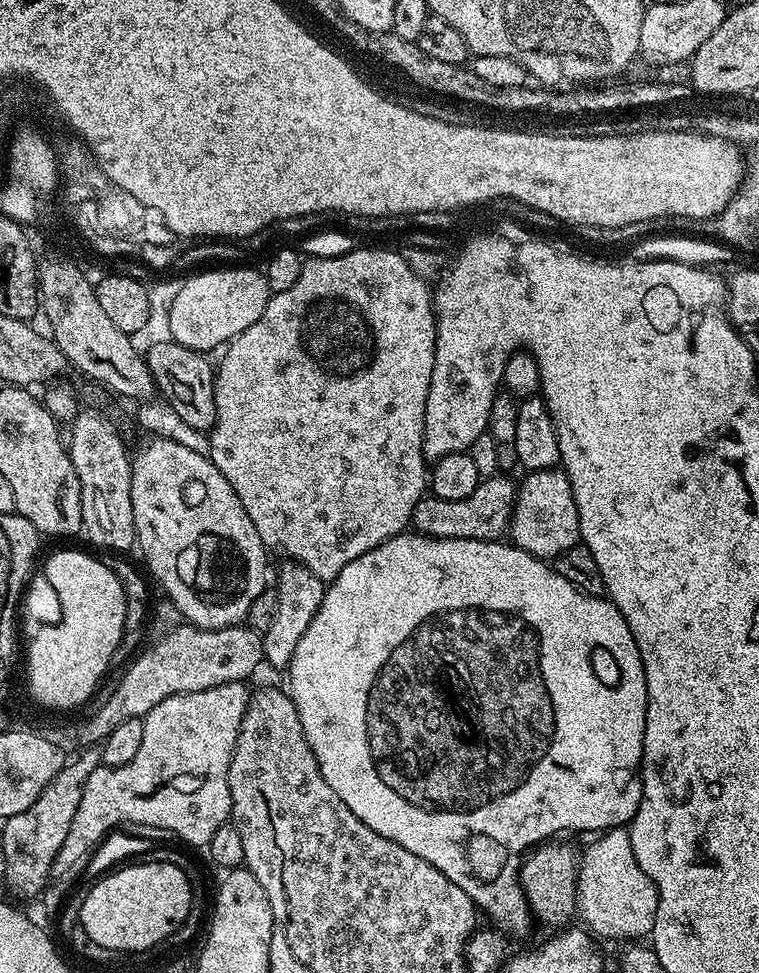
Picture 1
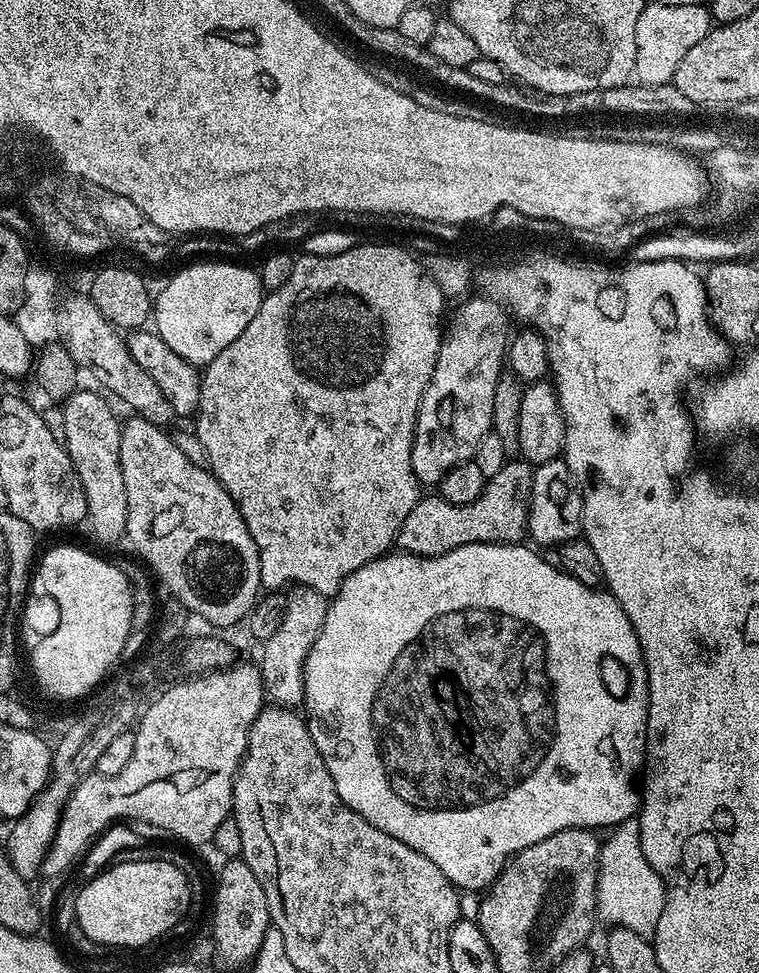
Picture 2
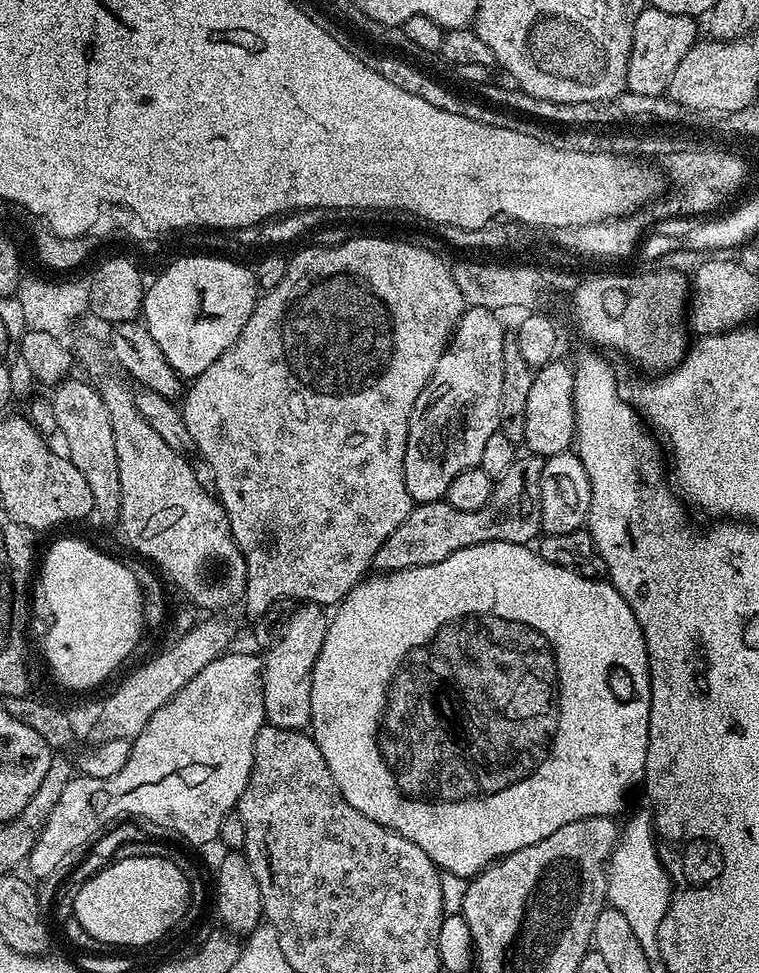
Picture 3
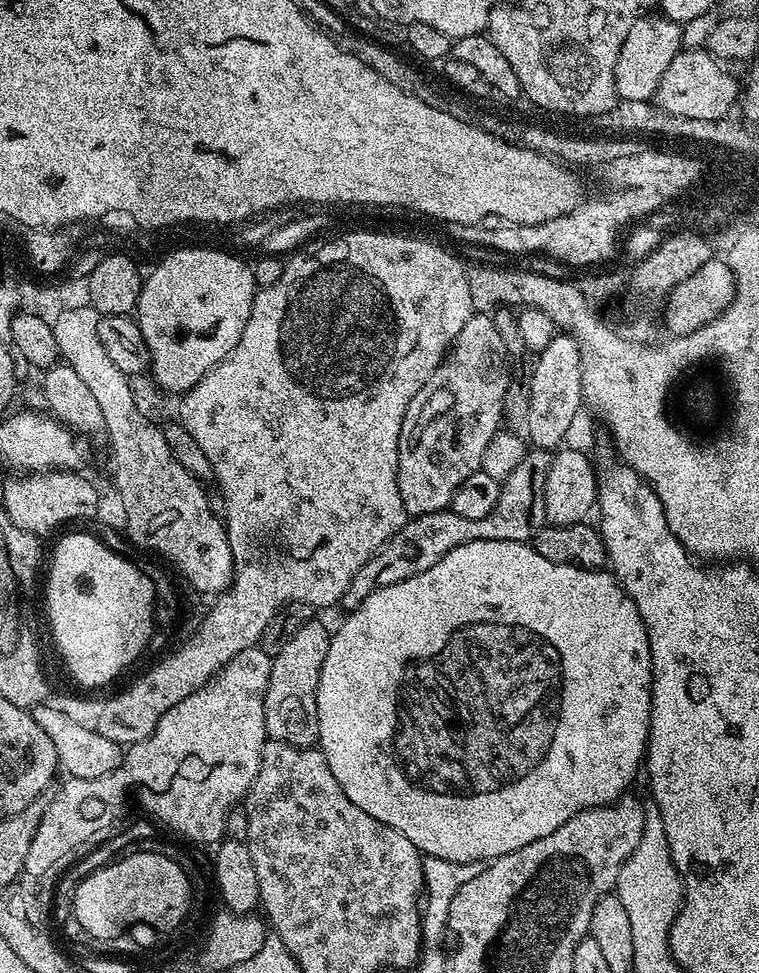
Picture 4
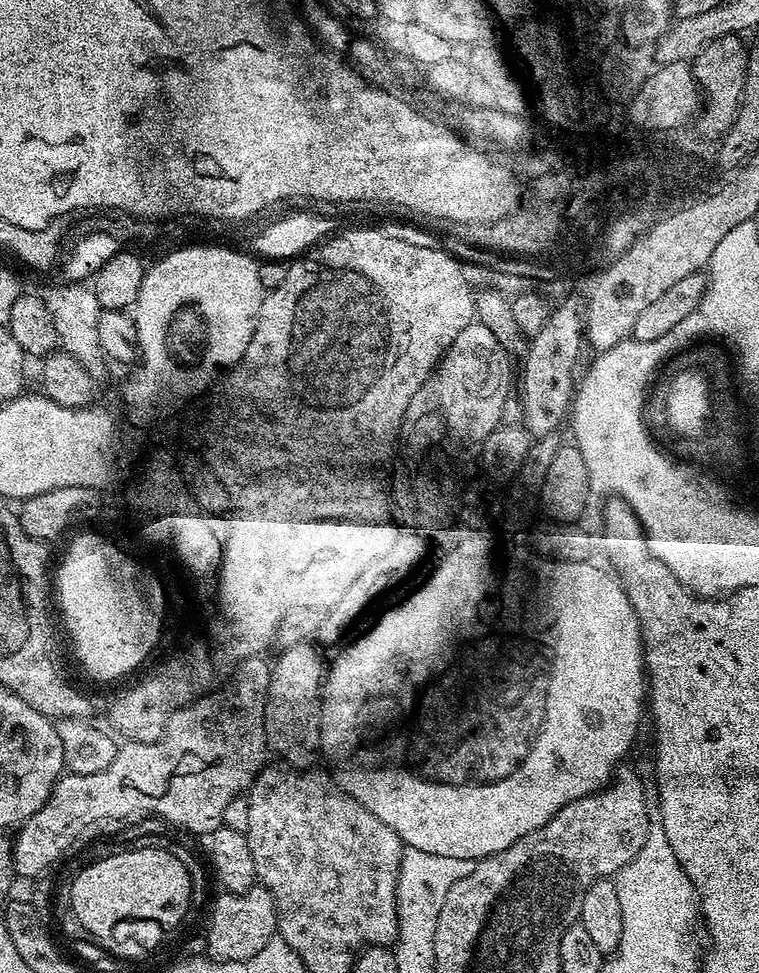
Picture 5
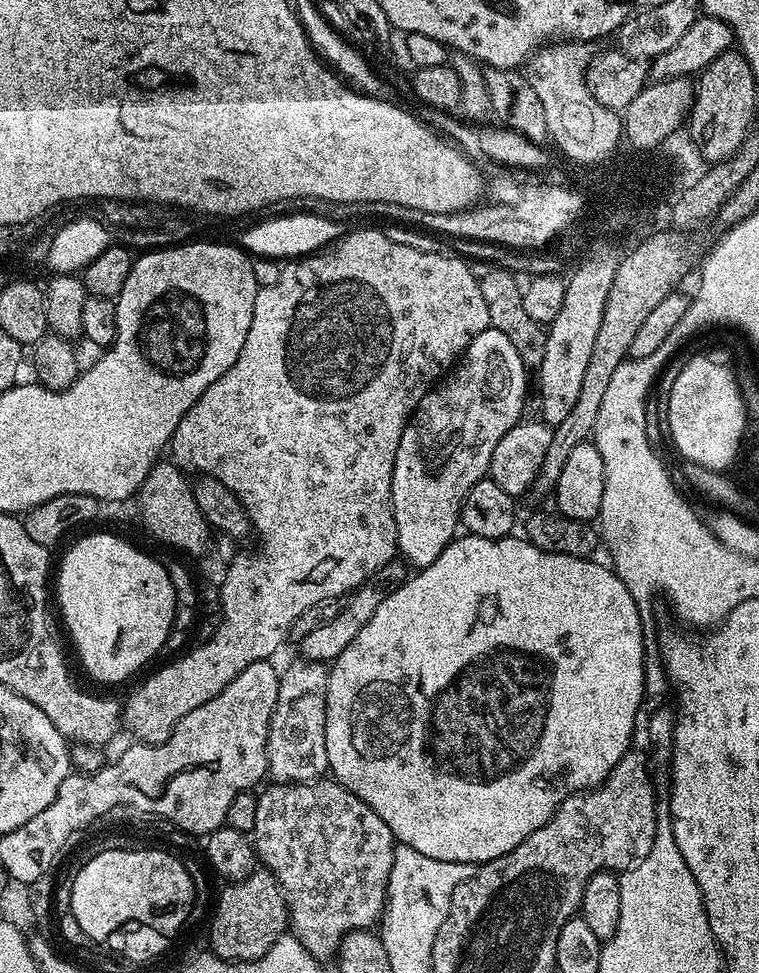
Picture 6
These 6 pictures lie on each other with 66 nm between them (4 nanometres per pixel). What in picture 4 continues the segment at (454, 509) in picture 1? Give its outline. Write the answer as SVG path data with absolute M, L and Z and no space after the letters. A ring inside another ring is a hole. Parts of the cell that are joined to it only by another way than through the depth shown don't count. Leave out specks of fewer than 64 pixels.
M533 447L525 451L522 462L510 470L510 474L502 482L498 506L486 514L486 518L461 518L451 510L431 512L421 516L413 516L398 529L393 536L380 547L375 556L350 578L350 586L338 602L345 613L353 612L370 594L386 586L394 586L406 578L414 578L414 574L422 574L422 570L430 570L434 562L442 562L450 550L463 544L485 540L486 542L518 542L529 543L546 527L546 474L550 474L553 453L546 448Z

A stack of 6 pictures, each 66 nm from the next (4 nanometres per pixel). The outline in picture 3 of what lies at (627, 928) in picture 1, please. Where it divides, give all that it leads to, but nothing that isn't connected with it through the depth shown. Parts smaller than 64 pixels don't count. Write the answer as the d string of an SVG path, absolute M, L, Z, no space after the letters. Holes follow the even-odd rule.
M649 807L638 809L623 825L608 865L608 899L629 920L638 942L649 956L657 953L657 930L672 899L672 883L656 849L655 828Z

